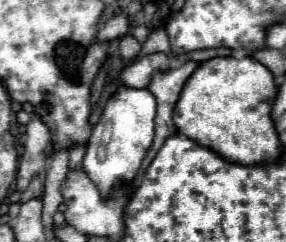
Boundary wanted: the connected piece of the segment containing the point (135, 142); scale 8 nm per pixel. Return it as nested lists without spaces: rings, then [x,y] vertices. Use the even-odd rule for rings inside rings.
[[[122,85],[106,101],[102,115],[92,129],[86,155],[80,165],[82,171],[98,187],[102,199],[108,199],[116,187],[132,185],[142,165],[142,159],[154,139],[154,115],[156,115],[156,99],[148,89],[128,89]]]

